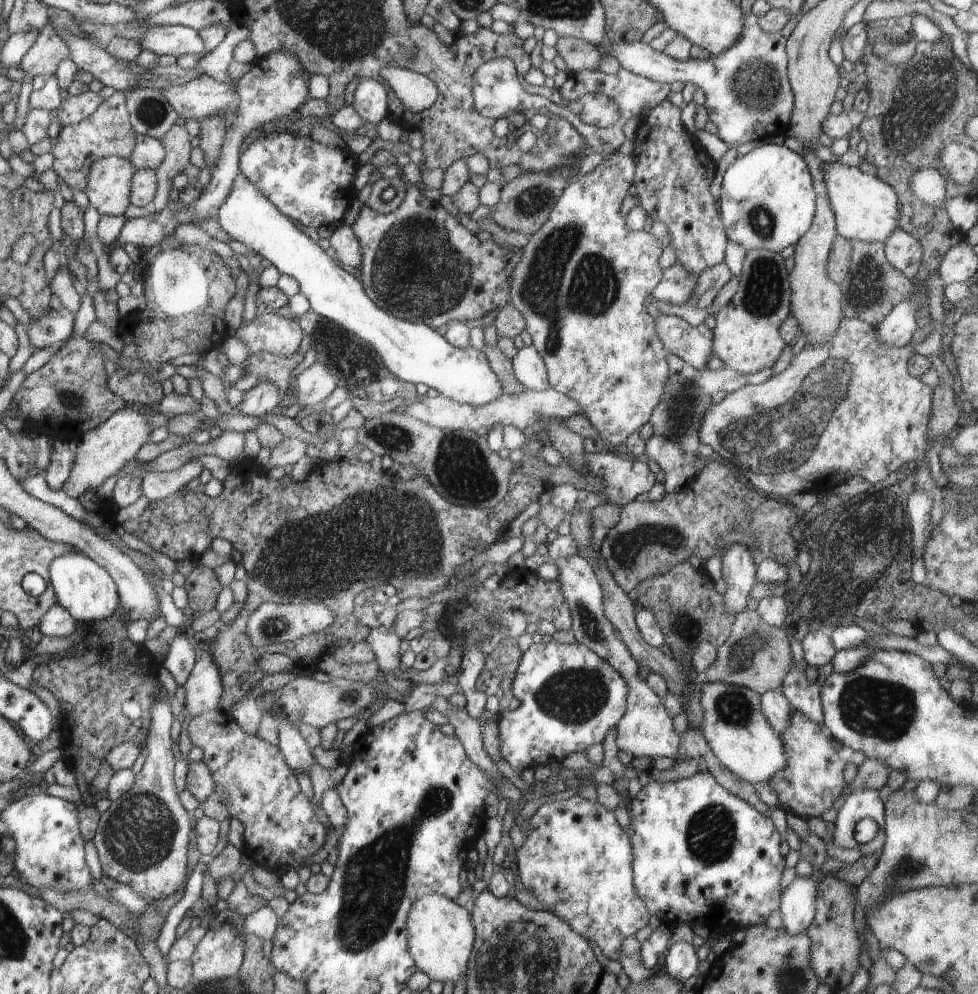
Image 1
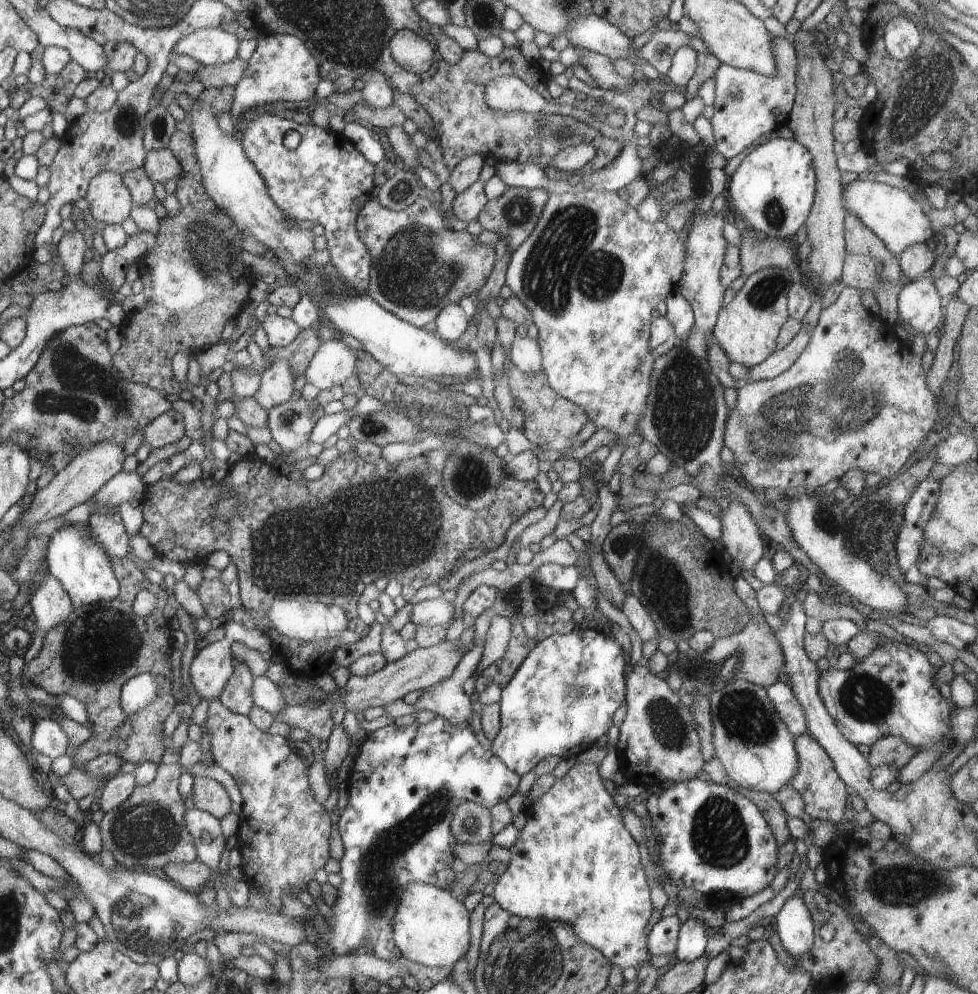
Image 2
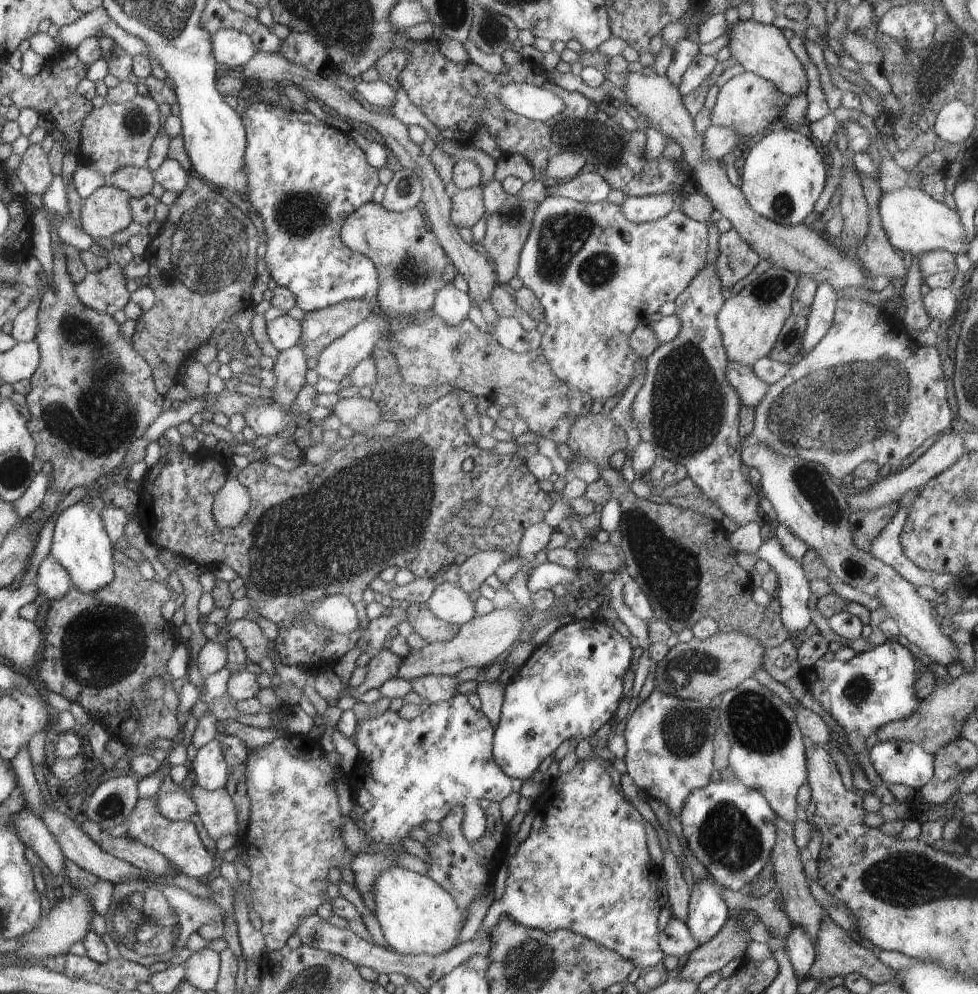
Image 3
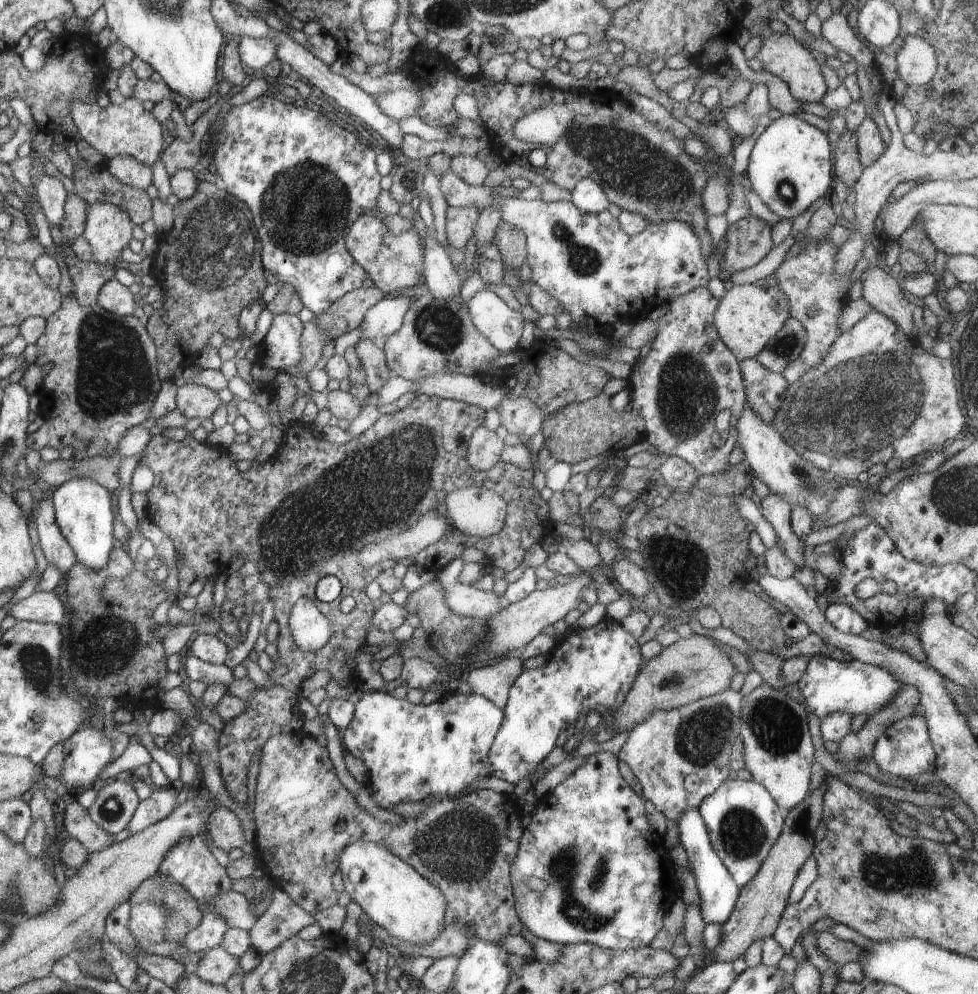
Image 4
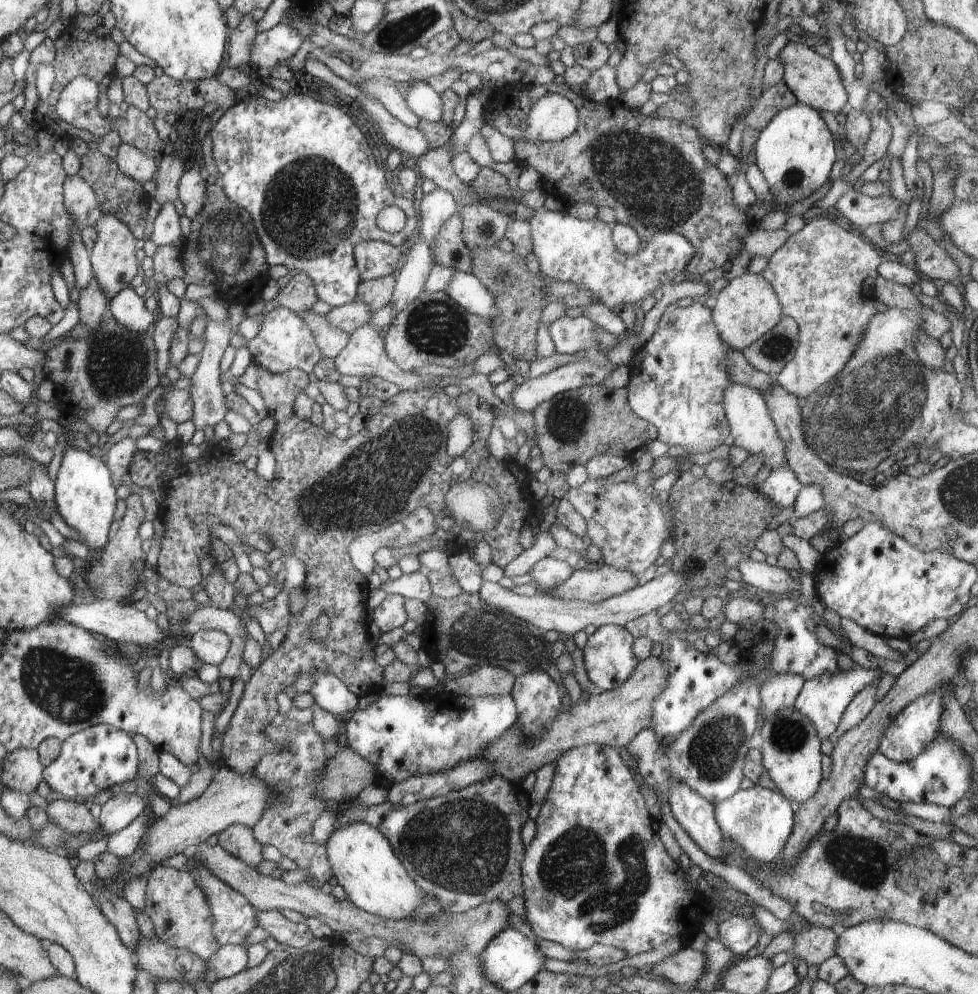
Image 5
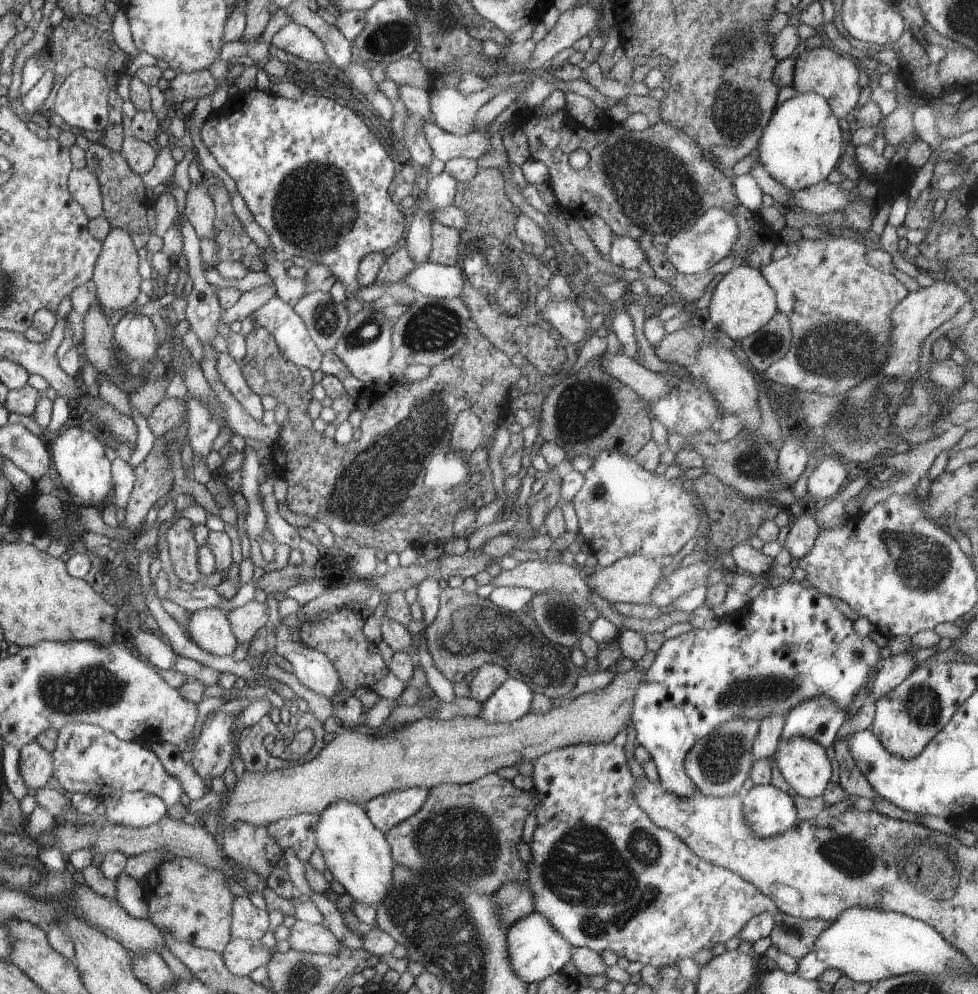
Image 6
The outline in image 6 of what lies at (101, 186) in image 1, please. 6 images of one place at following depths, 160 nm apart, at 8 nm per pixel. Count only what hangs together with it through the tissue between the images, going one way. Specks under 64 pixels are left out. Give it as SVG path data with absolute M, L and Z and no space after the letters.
M113 228L102 241L104 246L98 255L92 279L97 288L97 301L107 316L122 308L135 309L134 301L142 296L142 252L138 252L139 248L133 241L129 232L121 228Z

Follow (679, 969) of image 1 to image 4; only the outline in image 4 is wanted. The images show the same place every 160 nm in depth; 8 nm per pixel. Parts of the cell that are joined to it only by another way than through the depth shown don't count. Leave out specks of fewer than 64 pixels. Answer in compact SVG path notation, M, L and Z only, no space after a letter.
M697 809L686 811L674 827L676 838L686 851L688 862L694 875L696 888L700 896L699 909L705 924L723 925L732 914L740 889L729 875L723 860L711 847L710 837Z

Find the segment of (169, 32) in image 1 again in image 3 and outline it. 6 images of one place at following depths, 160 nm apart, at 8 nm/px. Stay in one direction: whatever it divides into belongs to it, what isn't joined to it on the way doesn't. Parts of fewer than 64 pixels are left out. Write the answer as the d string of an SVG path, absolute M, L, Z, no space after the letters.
M220 29L211 36L214 58L224 69L243 67L258 52L251 38L236 29Z

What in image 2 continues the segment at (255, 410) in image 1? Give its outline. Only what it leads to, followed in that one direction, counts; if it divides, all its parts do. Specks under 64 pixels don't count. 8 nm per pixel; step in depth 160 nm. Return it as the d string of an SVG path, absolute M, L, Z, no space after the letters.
M286 361L272 363L262 374L261 384L253 394L256 402L265 410L284 404L292 398L296 380Z

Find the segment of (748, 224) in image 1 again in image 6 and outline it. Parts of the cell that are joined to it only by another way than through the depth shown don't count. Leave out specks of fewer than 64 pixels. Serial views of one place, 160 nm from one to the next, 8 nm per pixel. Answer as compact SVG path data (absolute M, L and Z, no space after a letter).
M800 93L773 110L769 123L760 137L759 158L766 172L777 182L786 186L788 191L801 191L819 182L826 181L828 174L836 169L842 156L842 132L839 118L834 116L830 105L816 93Z

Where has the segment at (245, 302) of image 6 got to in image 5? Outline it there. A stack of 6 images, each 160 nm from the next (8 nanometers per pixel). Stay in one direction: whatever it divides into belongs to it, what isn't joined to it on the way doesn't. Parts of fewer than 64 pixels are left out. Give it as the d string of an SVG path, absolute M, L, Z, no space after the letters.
M229 317L225 324L219 324L210 320L205 326L206 343L201 352L200 362L191 376L192 386L188 389L193 402L193 415L191 419L194 421L195 428L198 430L204 430L206 426L218 424L220 420L225 418L226 413L229 411L225 394L221 387L222 374L220 372L220 359L224 354L224 350L229 345L232 334Z

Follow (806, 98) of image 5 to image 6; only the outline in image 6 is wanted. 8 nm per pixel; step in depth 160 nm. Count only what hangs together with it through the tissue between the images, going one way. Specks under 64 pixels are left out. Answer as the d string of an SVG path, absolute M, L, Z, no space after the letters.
M825 46L811 50L805 48L795 58L792 87L799 94L808 92L819 94L828 102L836 118L849 118L862 90L858 87L857 69L855 59L848 55L841 56Z

